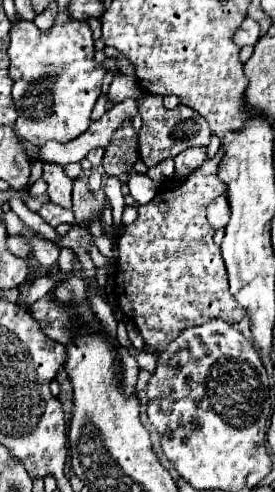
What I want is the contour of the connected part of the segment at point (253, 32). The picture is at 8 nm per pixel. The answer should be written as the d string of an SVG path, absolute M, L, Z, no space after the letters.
M249 17L241 23L241 27L233 35L233 41L239 47L243 47L243 45L255 45L257 39L259 39L259 25L253 19L249 19Z

